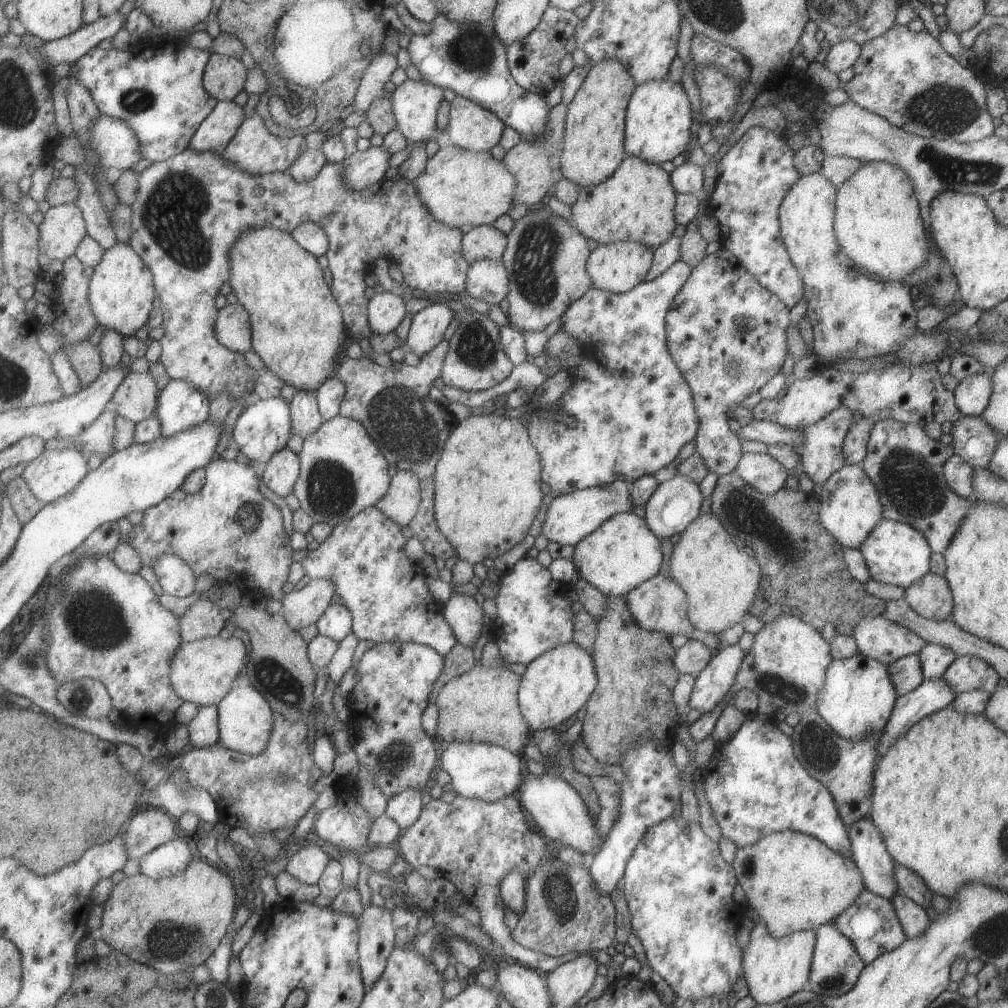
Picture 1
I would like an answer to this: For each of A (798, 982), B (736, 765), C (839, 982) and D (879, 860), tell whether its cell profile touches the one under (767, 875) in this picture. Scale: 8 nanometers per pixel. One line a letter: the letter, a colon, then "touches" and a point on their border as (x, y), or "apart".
A: touches (782, 935)
B: touches (802, 833)
C: touches (822, 923)
D: touches (859, 872)

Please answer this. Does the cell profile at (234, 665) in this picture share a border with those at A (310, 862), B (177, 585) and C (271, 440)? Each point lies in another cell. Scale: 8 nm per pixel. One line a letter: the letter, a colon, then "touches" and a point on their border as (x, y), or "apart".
A: apart
B: apart
C: apart

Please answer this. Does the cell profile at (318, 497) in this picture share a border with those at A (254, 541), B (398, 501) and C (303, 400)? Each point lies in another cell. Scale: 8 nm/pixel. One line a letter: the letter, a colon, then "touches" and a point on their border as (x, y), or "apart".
A: apart
B: touches (386, 493)
C: touches (316, 430)

